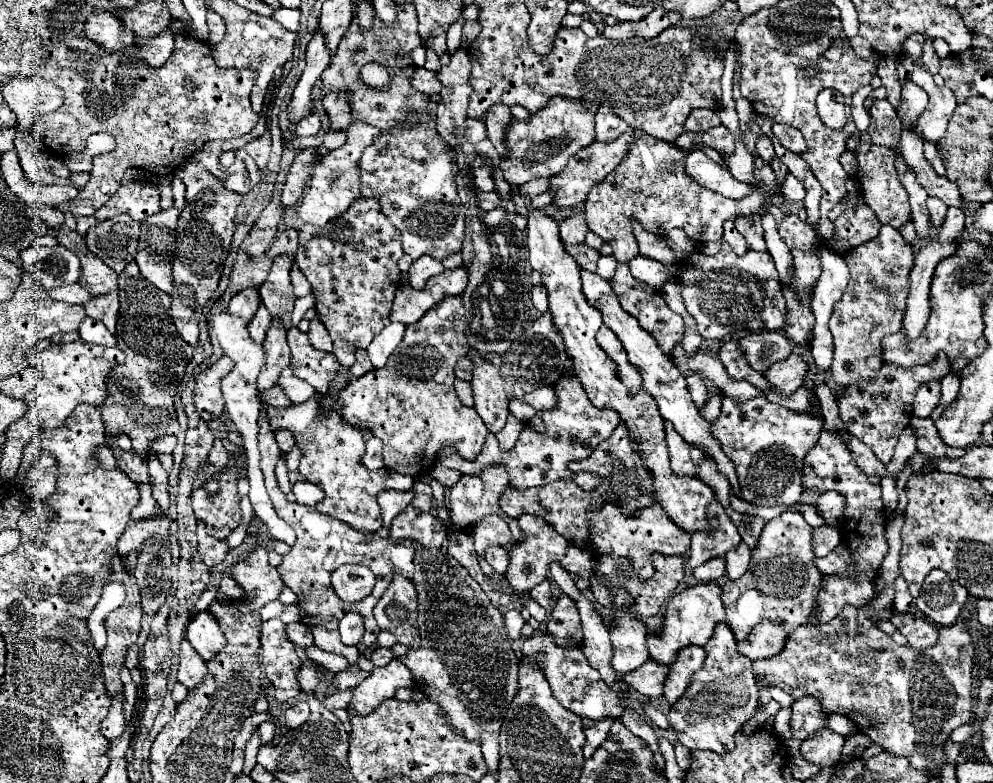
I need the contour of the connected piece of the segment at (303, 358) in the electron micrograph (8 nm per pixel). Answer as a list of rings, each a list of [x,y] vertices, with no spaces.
[[[294,325],[288,329],[288,345],[292,349],[292,371],[296,371],[296,377],[308,381],[316,393],[328,395],[330,383],[340,371],[338,359],[332,353],[314,349],[307,333]]]

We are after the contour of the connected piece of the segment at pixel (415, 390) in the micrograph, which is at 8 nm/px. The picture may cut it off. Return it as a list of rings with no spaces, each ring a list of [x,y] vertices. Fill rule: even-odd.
[[[458,295],[444,297],[422,319],[406,327],[402,343],[388,357],[384,369],[374,369],[368,375],[354,377],[334,399],[320,399],[320,411],[334,411],[342,419],[356,419],[356,427],[368,429],[384,443],[386,469],[418,477],[428,471],[436,459],[436,451],[446,445],[456,445],[464,459],[472,461],[480,453],[488,429],[478,413],[464,407],[454,391],[454,365],[468,353],[464,335],[466,317]]]

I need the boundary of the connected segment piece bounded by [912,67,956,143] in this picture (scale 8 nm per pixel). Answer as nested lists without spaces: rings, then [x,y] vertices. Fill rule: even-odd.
[[[914,67],[912,81],[928,93],[928,107],[920,115],[918,127],[924,133],[924,137],[936,143],[944,135],[948,119],[956,109],[956,97],[946,87],[938,87],[932,79],[932,73],[928,73],[922,67]]]

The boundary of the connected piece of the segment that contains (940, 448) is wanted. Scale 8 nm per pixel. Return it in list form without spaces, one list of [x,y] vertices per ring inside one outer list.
[[[914,417],[910,421],[910,427],[914,429],[916,435],[916,447],[920,455],[934,455],[936,457],[948,457],[948,459],[958,459],[966,453],[966,449],[952,449],[940,441],[940,435],[936,431],[936,425],[928,419]]]

